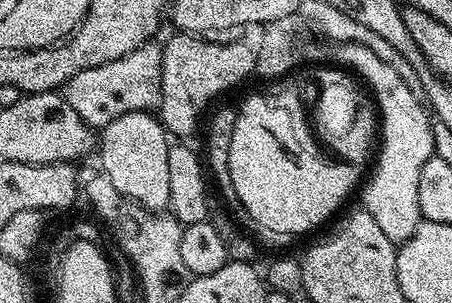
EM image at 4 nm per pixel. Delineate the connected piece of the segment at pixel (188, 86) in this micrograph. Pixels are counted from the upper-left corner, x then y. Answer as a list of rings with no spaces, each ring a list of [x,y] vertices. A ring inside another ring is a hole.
[[[251,25],[242,32],[240,39],[232,43],[210,43],[210,38],[194,33],[175,33],[171,40],[163,43],[161,61],[161,97],[157,108],[158,118],[168,132],[175,137],[187,137],[195,131],[203,110],[218,95],[235,87],[248,74],[254,72],[255,62],[261,50],[264,28]]]

